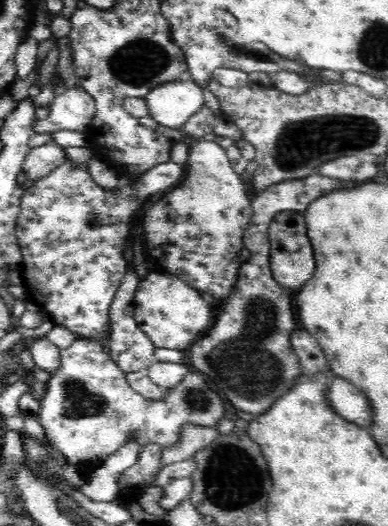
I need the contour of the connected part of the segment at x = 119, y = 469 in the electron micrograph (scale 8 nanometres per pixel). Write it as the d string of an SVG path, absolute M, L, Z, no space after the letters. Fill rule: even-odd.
M129 439L93 470L93 476L81 485L79 490L95 502L115 501L119 490L119 475L139 460L141 451L141 444Z

